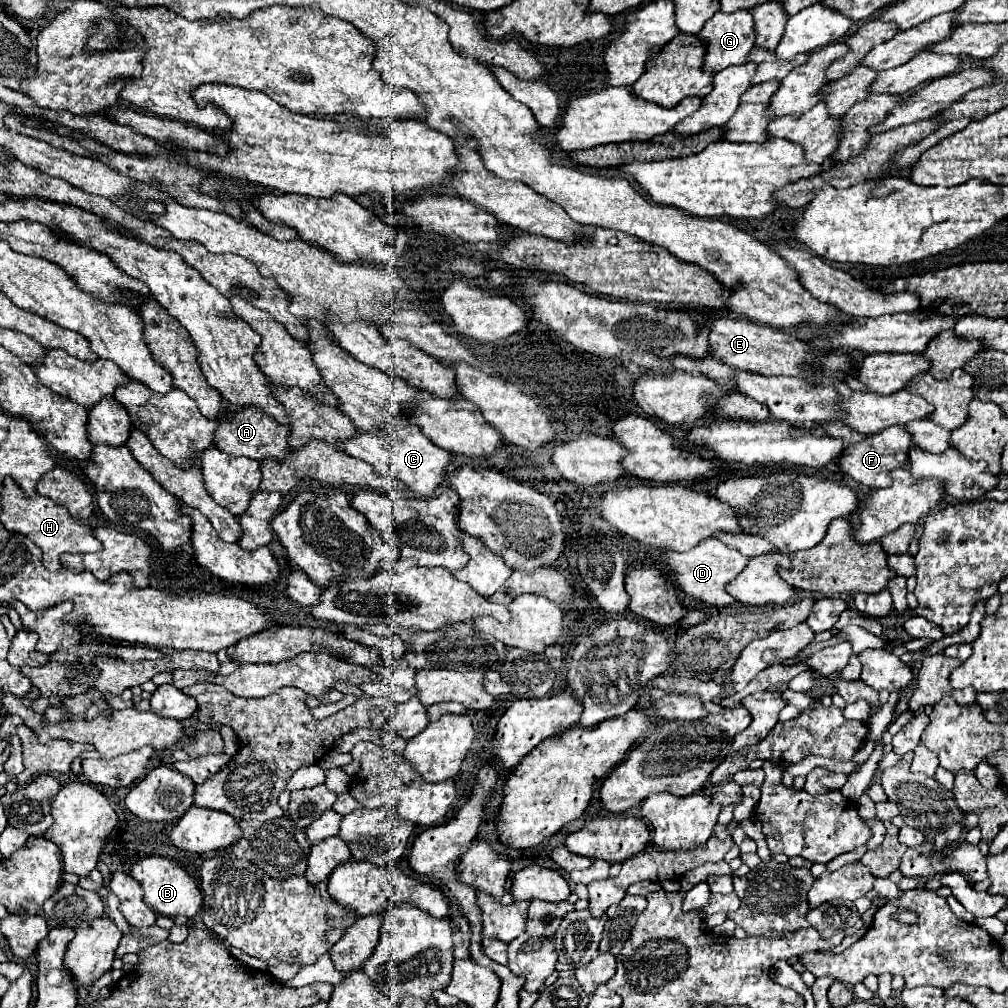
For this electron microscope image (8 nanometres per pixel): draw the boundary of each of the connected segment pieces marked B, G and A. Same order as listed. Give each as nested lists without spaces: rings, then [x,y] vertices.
[[[148,856],[144,860],[138,860],[132,866],[130,876],[140,882],[140,886],[144,888],[144,902],[160,916],[170,916],[170,918],[186,916],[186,918],[192,918],[200,910],[202,894],[200,894],[196,882],[194,882],[194,878],[184,868],[180,868],[178,864],[174,864],[168,858]]]
[[[738,10],[734,14],[718,12],[704,24],[698,38],[702,44],[706,42],[704,68],[708,72],[744,64],[754,46],[752,14],[750,10]]]
[[[240,410],[218,422],[218,428],[214,434],[214,446],[218,446],[218,450],[230,456],[248,456],[258,462],[260,460],[282,460],[290,452],[288,436],[290,436],[290,428],[274,426],[274,422],[270,422],[270,418],[262,418],[258,410]]]

